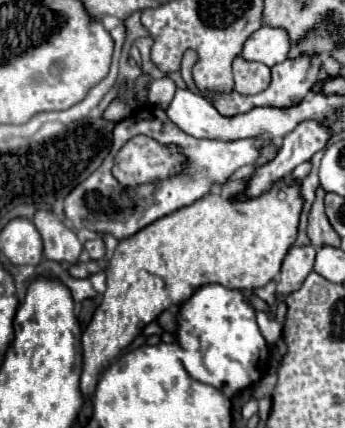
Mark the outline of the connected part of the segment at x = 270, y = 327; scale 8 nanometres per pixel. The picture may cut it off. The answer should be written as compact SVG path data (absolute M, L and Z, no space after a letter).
M284 303L279 304L281 306L281 313L277 312L276 318L271 319L265 312L256 312L256 321L259 325L260 331L265 337L267 343L275 344L280 339L283 319L287 311L286 305Z

